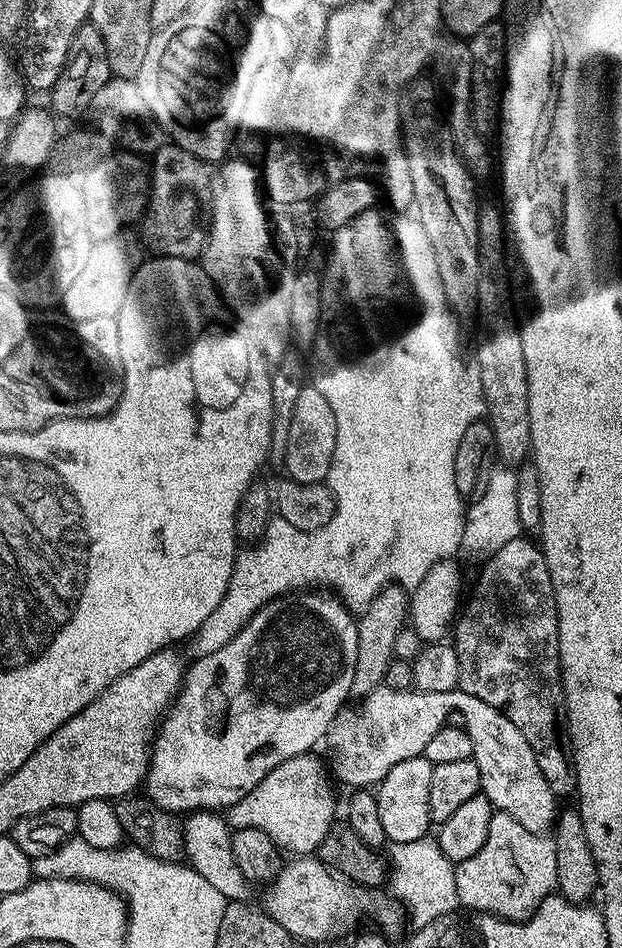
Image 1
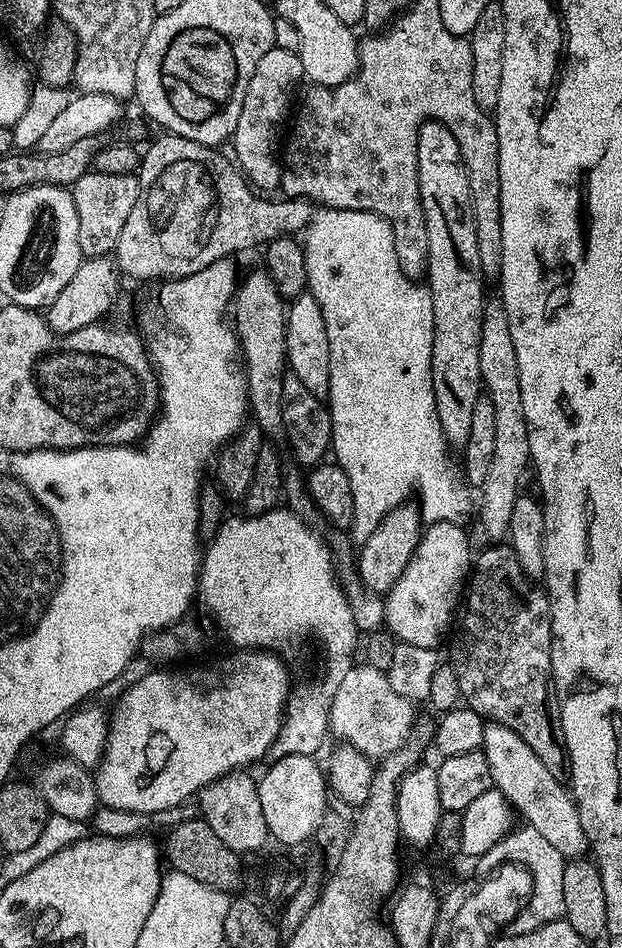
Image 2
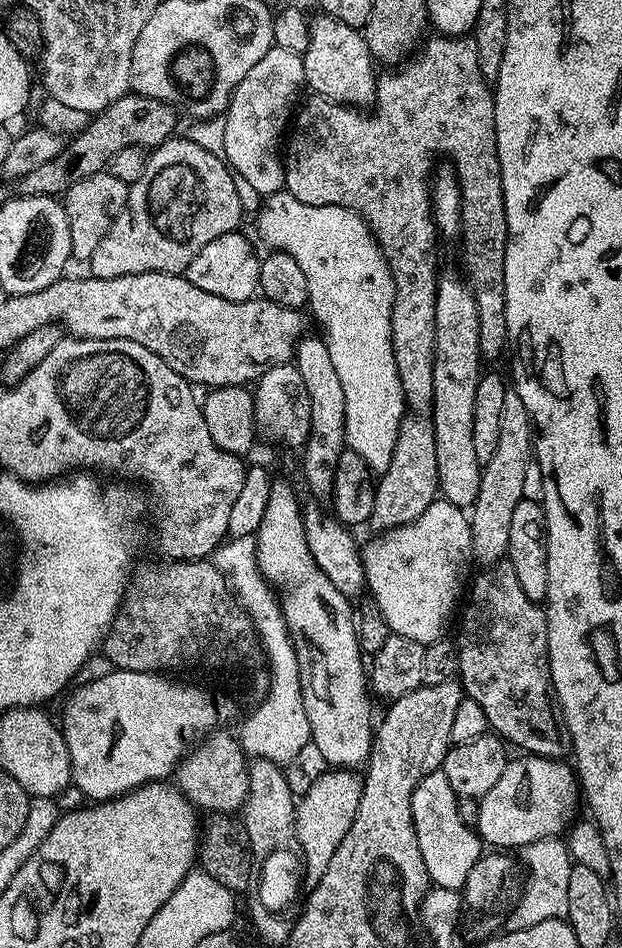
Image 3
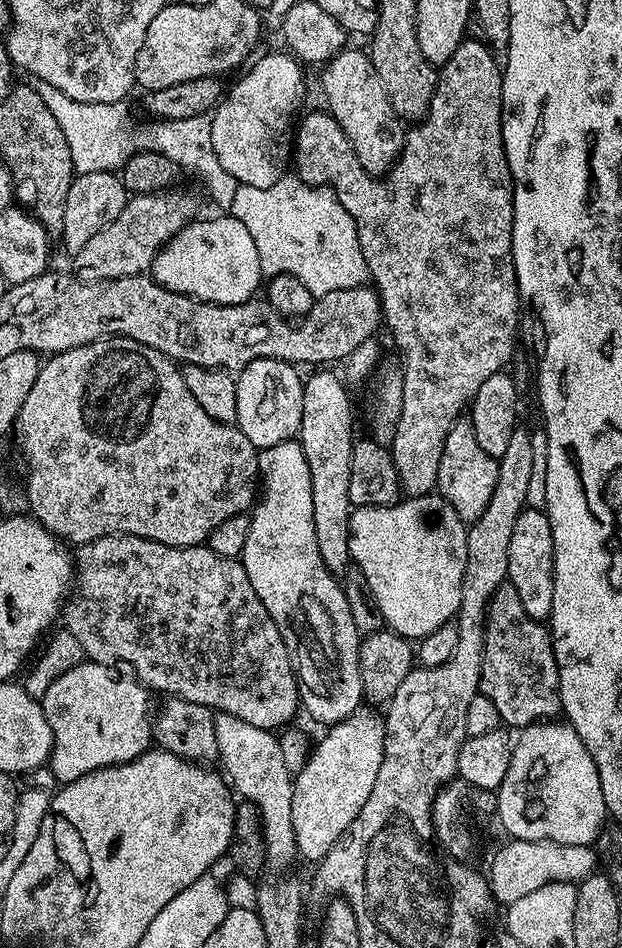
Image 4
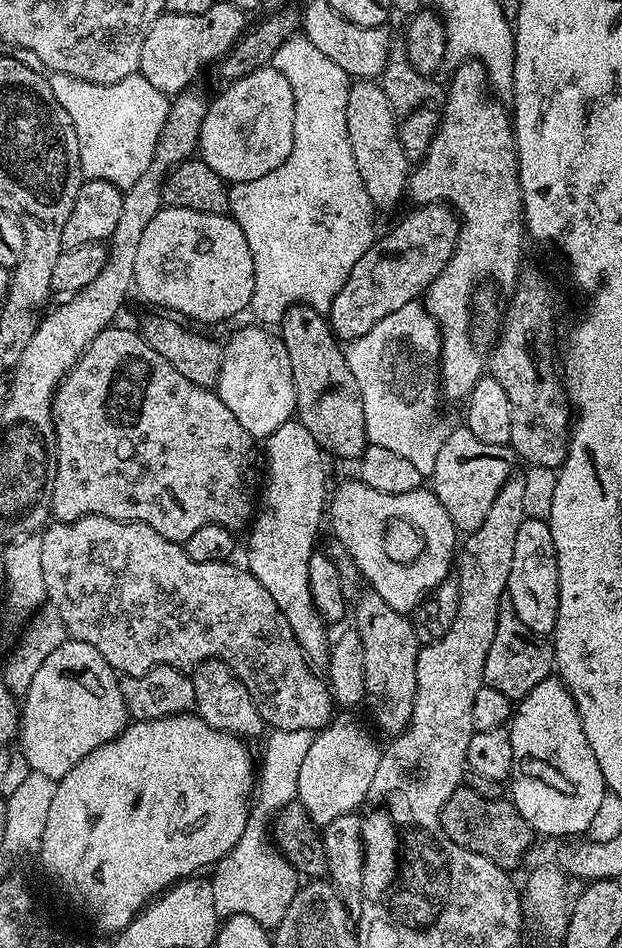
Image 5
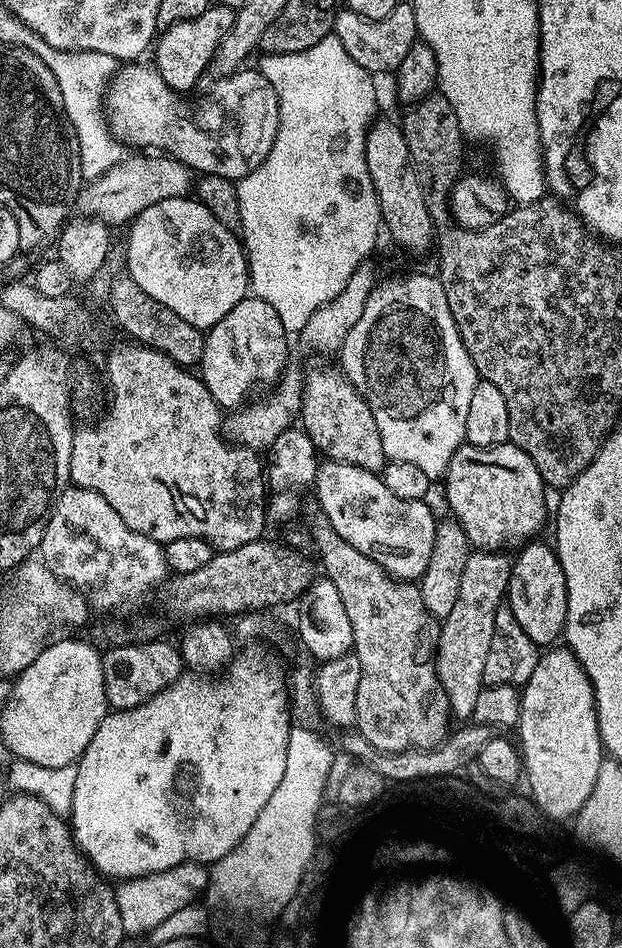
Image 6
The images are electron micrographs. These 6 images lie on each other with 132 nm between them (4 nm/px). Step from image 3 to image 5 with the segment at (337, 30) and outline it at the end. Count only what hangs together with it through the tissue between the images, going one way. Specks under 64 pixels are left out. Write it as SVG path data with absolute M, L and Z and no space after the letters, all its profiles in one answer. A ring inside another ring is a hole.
M364 78L355 83L348 94L348 137L354 150L354 162L358 162L358 174L362 174L362 186L377 209L392 208L410 188L410 167L406 145L400 141L396 129L396 115L383 87Z

